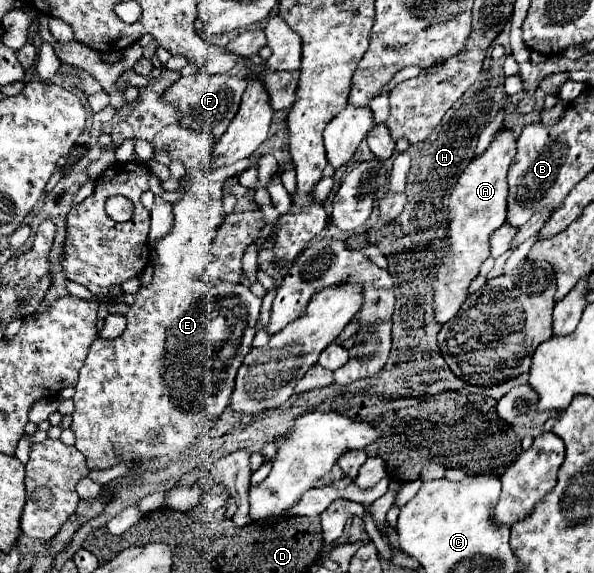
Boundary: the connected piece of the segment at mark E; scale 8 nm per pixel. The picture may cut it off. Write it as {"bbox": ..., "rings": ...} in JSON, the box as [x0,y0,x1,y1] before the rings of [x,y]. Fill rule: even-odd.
{"bbox":[71,67,261,475],"rings":[[[163,67],[163,75],[161,75],[159,79],[151,79],[145,87],[139,89],[139,97],[137,97],[137,103],[135,103],[135,107],[131,109],[131,113],[129,113],[123,121],[119,121],[117,125],[113,125],[113,129],[111,129],[111,145],[109,145],[107,153],[103,153],[103,155],[101,155],[97,161],[93,161],[93,165],[89,165],[89,169],[87,169],[87,177],[89,177],[89,179],[97,179],[107,167],[113,165],[115,149],[117,149],[125,139],[145,139],[145,141],[149,141],[149,143],[153,145],[153,151],[155,151],[155,153],[161,151],[161,149],[165,149],[165,151],[169,153],[171,159],[181,161],[181,163],[185,165],[185,175],[183,175],[183,179],[187,181],[187,187],[181,189],[181,199],[173,203],[173,227],[171,227],[171,231],[169,231],[165,237],[161,237],[161,239],[157,241],[157,245],[155,245],[155,251],[157,251],[157,263],[155,263],[155,269],[153,269],[153,281],[151,281],[149,285],[141,285],[141,287],[139,287],[139,291],[135,293],[135,301],[129,305],[129,311],[125,313],[125,317],[127,317],[127,329],[125,329],[117,339],[111,339],[111,341],[109,341],[109,339],[95,339],[95,343],[91,345],[89,355],[87,355],[87,359],[85,359],[85,365],[83,365],[81,371],[79,371],[79,383],[77,383],[77,387],[75,387],[75,397],[73,397],[73,401],[75,401],[75,411],[73,411],[73,425],[71,425],[71,429],[73,429],[75,437],[77,437],[75,447],[85,455],[87,467],[89,467],[89,469],[109,469],[109,467],[113,467],[113,465],[117,465],[117,463],[121,463],[121,461],[141,459],[141,469],[133,473],[133,475],[139,475],[139,473],[143,473],[143,471],[155,471],[155,469],[167,465],[171,459],[175,459],[177,455],[181,455],[191,443],[195,443],[197,435],[199,435],[211,421],[215,421],[215,419],[219,417],[219,413],[223,411],[223,407],[229,403],[231,391],[233,391],[233,387],[235,387],[235,375],[237,375],[237,369],[241,367],[243,357],[251,351],[251,341],[253,341],[253,337],[255,337],[255,329],[253,329],[253,327],[255,327],[255,321],[259,319],[261,299],[259,299],[257,295],[253,295],[249,287],[245,287],[245,285],[235,285],[235,283],[219,283],[219,285],[211,287],[211,285],[207,285],[207,283],[203,283],[203,281],[199,279],[199,277],[203,275],[205,267],[207,267],[207,253],[211,253],[211,243],[215,241],[217,229],[219,229],[221,223],[223,223],[223,203],[221,203],[221,199],[223,199],[223,193],[221,193],[223,183],[225,183],[229,177],[233,177],[233,175],[237,175],[237,173],[246,170],[248,163],[247,159],[239,160],[234,164],[225,167],[213,167],[213,165],[211,165],[211,155],[213,155],[213,147],[215,147],[215,141],[217,141],[217,139],[213,137],[211,131],[195,131],[195,129],[185,129],[185,127],[179,125],[179,111],[177,111],[177,107],[173,107],[171,103],[167,103],[167,101],[163,99],[165,91],[171,87],[171,83],[175,83],[175,71]]]}

